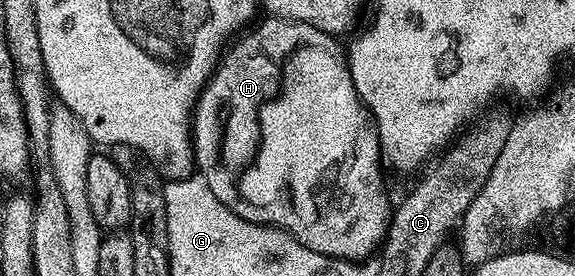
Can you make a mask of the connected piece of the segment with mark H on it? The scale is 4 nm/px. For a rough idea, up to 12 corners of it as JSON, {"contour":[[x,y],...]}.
{"contour":[[268,17],[192,109],[238,217],[367,260],[394,207],[337,40]]}

